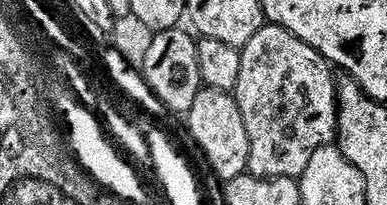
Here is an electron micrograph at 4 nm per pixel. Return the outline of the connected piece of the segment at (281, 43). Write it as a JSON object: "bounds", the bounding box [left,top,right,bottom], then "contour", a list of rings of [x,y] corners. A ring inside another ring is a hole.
{"bounds":[235,23,339,180],"contour":[[[266,23],[259,34],[255,34],[255,38],[240,49],[240,53],[235,99],[243,136],[249,139],[248,175],[260,180],[297,180],[303,176],[308,164],[313,162],[313,157],[332,145],[339,136],[339,80],[333,77],[334,65],[314,48],[307,46],[307,42],[278,24]]]}

